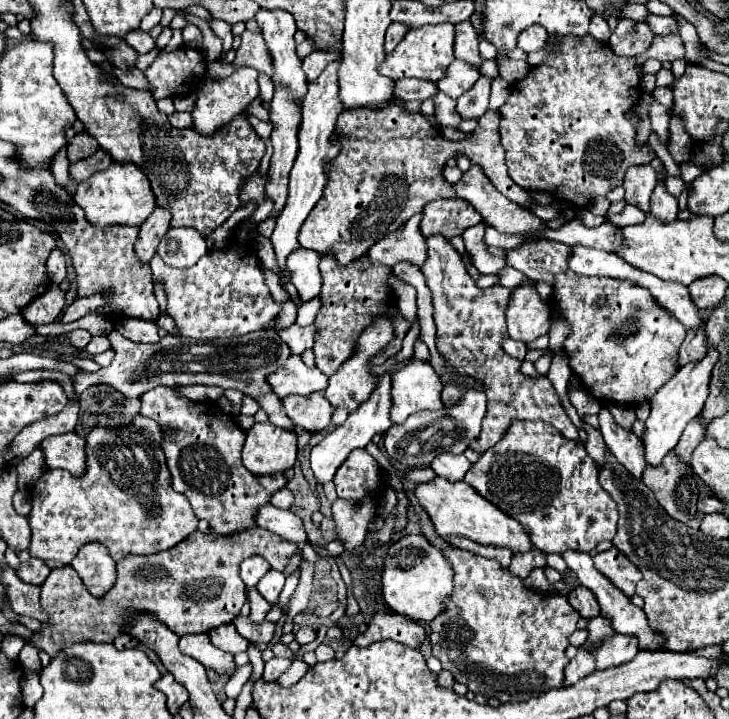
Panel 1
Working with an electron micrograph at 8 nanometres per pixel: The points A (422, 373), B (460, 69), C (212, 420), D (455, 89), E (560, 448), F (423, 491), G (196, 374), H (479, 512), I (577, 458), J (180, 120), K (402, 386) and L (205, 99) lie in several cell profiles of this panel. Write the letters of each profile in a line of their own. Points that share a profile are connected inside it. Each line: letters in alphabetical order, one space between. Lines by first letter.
A K
B D
C
E I
F H
G
J
L

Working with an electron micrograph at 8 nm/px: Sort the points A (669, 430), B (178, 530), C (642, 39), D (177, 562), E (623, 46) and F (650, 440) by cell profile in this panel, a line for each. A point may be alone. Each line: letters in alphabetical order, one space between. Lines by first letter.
A F
B
C E
D

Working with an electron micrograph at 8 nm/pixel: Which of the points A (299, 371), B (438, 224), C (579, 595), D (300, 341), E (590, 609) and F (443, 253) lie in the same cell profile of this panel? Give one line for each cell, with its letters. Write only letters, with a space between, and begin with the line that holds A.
A
B
C E
D
F

